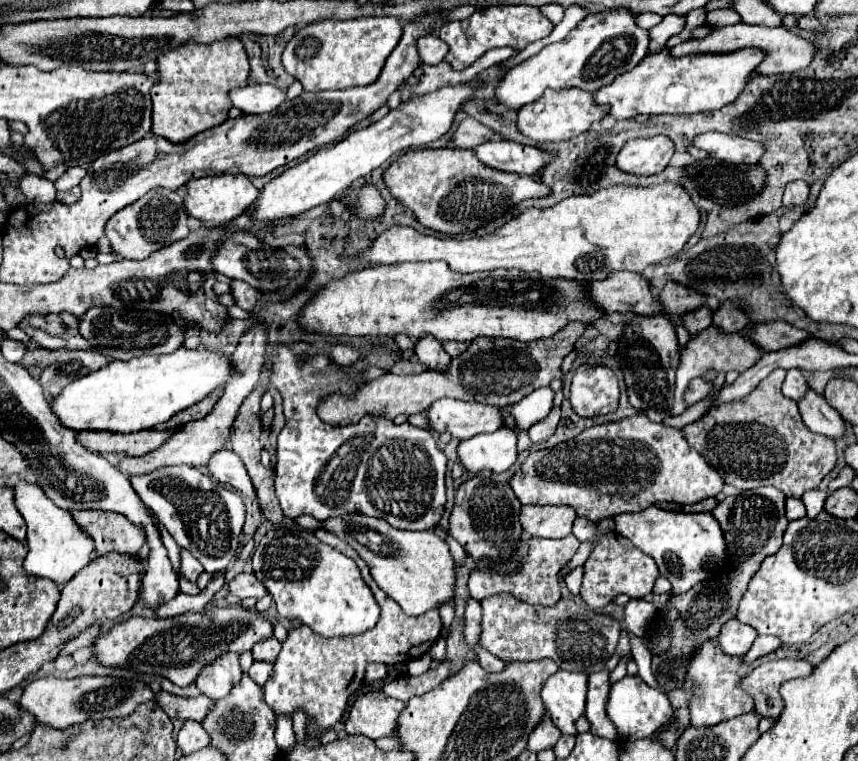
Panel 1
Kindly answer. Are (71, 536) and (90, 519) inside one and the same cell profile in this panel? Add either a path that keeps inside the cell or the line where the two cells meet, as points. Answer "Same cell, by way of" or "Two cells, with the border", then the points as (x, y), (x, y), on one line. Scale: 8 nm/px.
Two cells, with the border (70, 511), (75, 525), (78, 525), (79, 529), (83, 530), (83, 533), (89, 534), (91, 541), (94, 541), (94, 558)

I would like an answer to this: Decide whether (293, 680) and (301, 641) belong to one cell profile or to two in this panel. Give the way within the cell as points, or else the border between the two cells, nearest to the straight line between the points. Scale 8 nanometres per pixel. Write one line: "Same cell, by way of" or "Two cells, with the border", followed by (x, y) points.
Same cell, by way of (294, 679)

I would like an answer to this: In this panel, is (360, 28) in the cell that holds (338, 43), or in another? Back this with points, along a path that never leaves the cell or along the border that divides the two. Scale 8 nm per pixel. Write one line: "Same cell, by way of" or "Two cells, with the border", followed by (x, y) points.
Same cell, by way of (351, 40)

